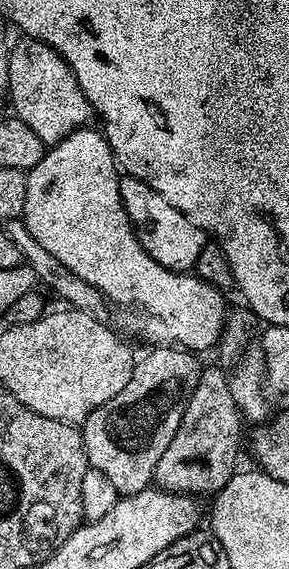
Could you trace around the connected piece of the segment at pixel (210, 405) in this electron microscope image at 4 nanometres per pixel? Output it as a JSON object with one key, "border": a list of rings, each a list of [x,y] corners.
{"border":[[[217,365],[203,369],[186,401],[184,416],[172,444],[168,444],[160,464],[156,464],[154,482],[173,494],[217,495],[228,484],[228,480],[239,469],[238,445],[243,445],[244,419],[238,411],[236,400],[232,400],[232,391],[228,388],[226,374]]]}

